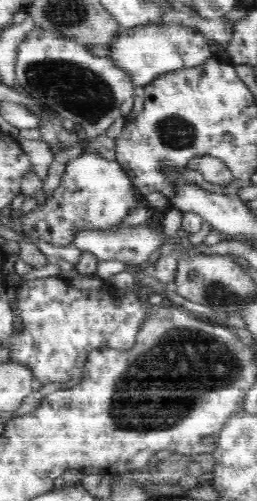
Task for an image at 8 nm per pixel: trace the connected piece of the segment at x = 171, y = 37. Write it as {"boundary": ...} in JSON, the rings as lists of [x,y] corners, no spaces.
{"boundary":[[[152,23],[147,26],[124,28],[116,41],[108,46],[114,66],[128,72],[134,87],[152,83],[162,73],[172,73],[178,69],[190,69],[206,63],[214,51],[221,51],[221,45],[209,39],[198,29],[191,27],[168,27],[168,24]]]}

